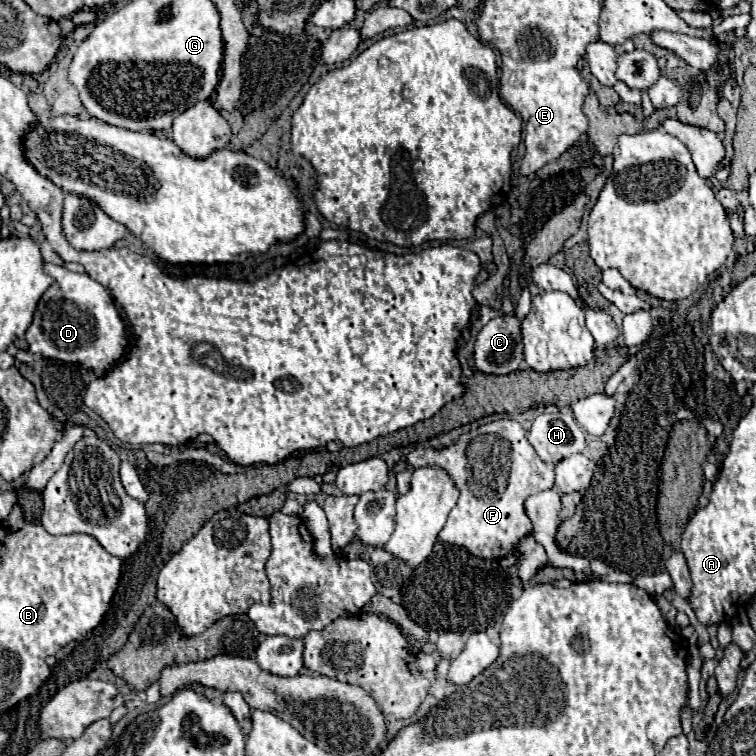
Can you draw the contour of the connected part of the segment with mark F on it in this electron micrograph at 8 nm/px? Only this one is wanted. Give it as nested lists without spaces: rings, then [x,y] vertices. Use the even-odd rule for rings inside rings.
[[[494,420],[478,426],[440,450],[412,448],[406,454],[406,462],[412,468],[438,466],[450,474],[460,490],[460,498],[438,538],[454,546],[464,546],[472,556],[482,560],[500,560],[514,554],[518,542],[533,529],[524,510],[526,498],[554,486],[554,468],[536,456],[526,440],[526,430],[514,420]],[[514,442],[522,442],[524,448],[514,448]]]

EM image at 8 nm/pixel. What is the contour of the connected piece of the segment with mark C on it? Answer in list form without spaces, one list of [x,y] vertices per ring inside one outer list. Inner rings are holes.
[[[524,288],[518,298],[518,310],[516,314],[504,314],[498,318],[492,318],[476,336],[474,342],[474,368],[484,374],[510,374],[516,372],[524,360],[522,354],[522,330],[520,320],[528,314],[530,308],[530,290]]]

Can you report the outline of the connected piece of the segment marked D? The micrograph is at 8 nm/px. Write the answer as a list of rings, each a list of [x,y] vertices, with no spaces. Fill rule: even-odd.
[[[46,262],[44,272],[54,278],[54,284],[42,294],[34,320],[26,330],[30,352],[44,358],[78,362],[92,368],[98,376],[104,376],[120,362],[128,348],[124,322],[110,294],[88,274],[76,274],[64,266]]]

